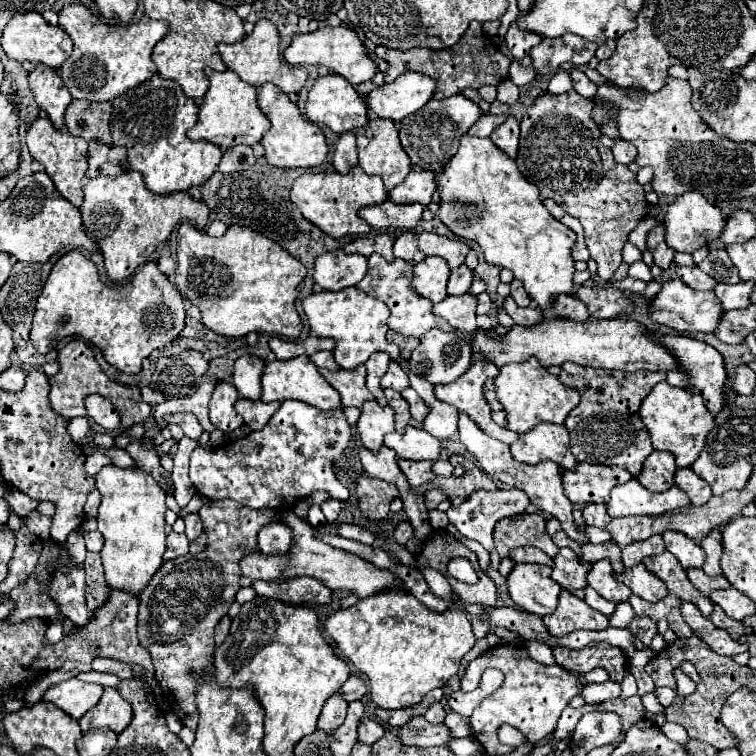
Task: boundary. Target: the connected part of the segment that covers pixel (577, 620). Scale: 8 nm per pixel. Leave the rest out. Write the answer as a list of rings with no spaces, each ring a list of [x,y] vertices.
[[[562,590],[558,596],[558,608],[552,614],[544,616],[542,620],[548,632],[556,638],[566,636],[574,630],[604,630],[608,626],[608,618],[604,614],[592,610],[584,600],[566,590]]]

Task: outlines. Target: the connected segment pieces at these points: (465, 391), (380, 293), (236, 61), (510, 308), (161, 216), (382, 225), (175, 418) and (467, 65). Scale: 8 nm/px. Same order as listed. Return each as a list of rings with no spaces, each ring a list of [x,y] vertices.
[[[476,362],[452,384],[436,386],[434,394],[438,400],[452,404],[454,408],[458,408],[458,412],[464,412],[466,416],[470,416],[470,420],[474,420],[478,428],[482,428],[482,432],[510,446],[514,444],[518,434],[492,422],[490,406],[482,394],[484,382],[488,378],[494,378],[496,374],[498,374],[498,366],[488,364],[488,362]]]
[[[372,254],[368,258],[368,272],[366,276],[356,284],[356,288],[364,290],[366,294],[382,300],[388,308],[390,308],[390,318],[388,318],[388,326],[402,334],[402,336],[422,336],[424,332],[428,332],[430,328],[440,328],[444,332],[454,332],[458,336],[462,336],[460,332],[452,330],[450,324],[446,324],[446,320],[438,318],[432,314],[432,302],[430,300],[424,300],[420,296],[416,296],[412,290],[410,290],[410,282],[412,282],[412,264],[408,264],[406,260],[394,260],[394,262],[386,262],[382,256],[378,254]]]
[[[260,20],[256,22],[252,34],[248,34],[242,42],[238,44],[218,44],[218,54],[222,58],[222,62],[234,70],[244,82],[260,88],[262,84],[266,82],[272,82],[276,84],[284,94],[298,94],[308,78],[308,72],[300,66],[290,66],[286,62],[282,62],[282,56],[280,56],[280,36],[278,36],[278,30],[272,22],[268,20]]]
[[[506,298],[504,300],[504,310],[508,312],[508,316],[518,324],[518,326],[524,326],[524,328],[530,328],[532,324],[538,324],[544,320],[542,316],[542,310],[526,310],[526,308],[520,308],[512,298]]]
[[[128,170],[116,178],[100,176],[88,180],[84,186],[84,204],[80,208],[84,232],[94,240],[104,256],[106,274],[112,282],[122,282],[134,274],[134,270],[148,262],[156,246],[172,234],[176,224],[190,222],[196,228],[208,224],[208,206],[192,200],[188,192],[178,192],[170,196],[158,196],[146,190],[144,180],[138,172]]]
[[[386,200],[382,204],[362,208],[358,216],[374,230],[412,230],[422,216],[422,210],[424,210],[422,204],[408,206]]]
[[[172,414],[172,416],[166,416],[166,422],[178,424],[184,430],[184,436],[188,436],[192,440],[198,440],[200,434],[204,432],[202,426],[198,424],[196,416],[192,416],[192,414]]]
[[[470,22],[468,32],[462,36],[462,40],[446,50],[426,50],[426,48],[412,48],[412,50],[388,50],[388,48],[376,48],[376,54],[388,62],[388,70],[384,72],[384,80],[392,82],[406,70],[422,72],[436,80],[438,90],[434,90],[432,98],[448,98],[464,88],[482,88],[484,84],[496,86],[502,80],[508,78],[510,60],[498,50],[498,46],[484,34],[480,22]]]

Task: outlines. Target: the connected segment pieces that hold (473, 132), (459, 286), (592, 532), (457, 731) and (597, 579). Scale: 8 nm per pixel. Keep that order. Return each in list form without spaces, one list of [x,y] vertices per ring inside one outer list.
[[[486,114],[486,116],[482,116],[482,118],[468,130],[468,134],[470,134],[470,136],[490,136],[490,134],[494,132],[494,128],[500,126],[508,116],[510,116],[510,114],[498,114],[498,116]]]
[[[466,264],[454,268],[452,274],[450,274],[450,278],[448,278],[448,294],[450,296],[466,294],[468,288],[470,288],[470,284],[472,284],[472,278],[474,278],[472,270]]]
[[[587,526],[585,532],[588,536],[589,543],[604,543],[612,539],[610,533],[601,528]]]
[[[450,712],[450,714],[446,716],[444,724],[446,724],[446,728],[450,730],[452,738],[466,738],[466,736],[470,734],[470,730],[468,730],[468,720],[460,718],[456,712]]]
[[[600,560],[596,564],[592,564],[592,570],[588,572],[588,584],[606,600],[614,602],[614,604],[620,604],[620,602],[626,602],[628,596],[632,594],[630,588],[622,582],[616,580],[614,572],[612,572],[612,566],[608,560]]]

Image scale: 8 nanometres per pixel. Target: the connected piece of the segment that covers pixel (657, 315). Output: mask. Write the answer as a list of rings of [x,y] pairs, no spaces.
[[[676,278],[662,282],[662,288],[652,298],[648,312],[654,322],[678,332],[714,332],[722,316],[722,306],[718,304],[718,298],[714,298],[714,292],[696,292]]]

